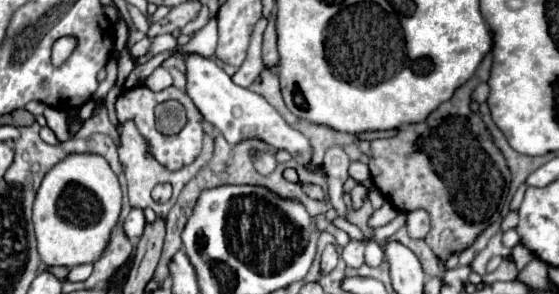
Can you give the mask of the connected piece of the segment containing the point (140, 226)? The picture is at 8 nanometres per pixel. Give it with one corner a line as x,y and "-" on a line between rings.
132,209
130,215
128,215
126,221
124,221
124,235
126,235
130,241
134,241
134,245
136,245
136,243
138,243
138,237
140,237
142,231
144,231
144,225
146,225
146,221
144,221
142,209

